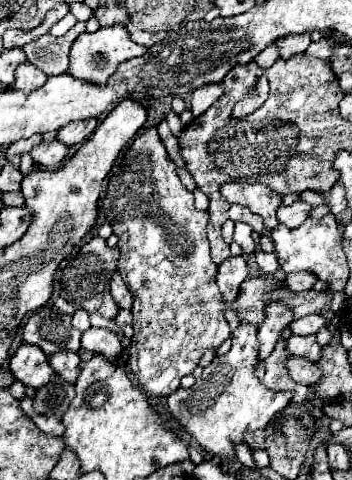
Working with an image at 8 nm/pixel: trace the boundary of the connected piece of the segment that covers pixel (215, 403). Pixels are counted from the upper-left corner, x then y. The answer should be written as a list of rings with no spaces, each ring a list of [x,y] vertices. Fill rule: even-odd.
[[[240,325],[236,331],[232,331],[232,347],[226,355],[214,359],[208,367],[204,367],[202,375],[196,379],[196,383],[190,389],[176,389],[166,397],[164,407],[176,419],[184,431],[192,435],[192,439],[198,441],[198,445],[210,453],[210,457],[218,457],[220,461],[234,461],[236,451],[234,447],[238,443],[244,443],[244,433],[246,431],[258,431],[264,429],[270,419],[282,411],[288,403],[292,393],[282,393],[282,391],[268,391],[260,385],[260,381],[254,375],[254,367],[258,363],[258,341],[256,341],[256,325]]]

